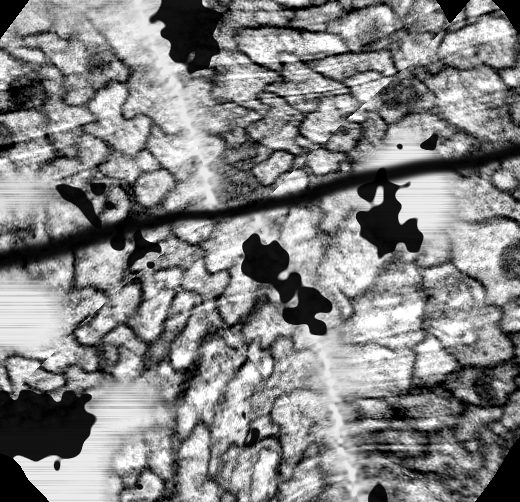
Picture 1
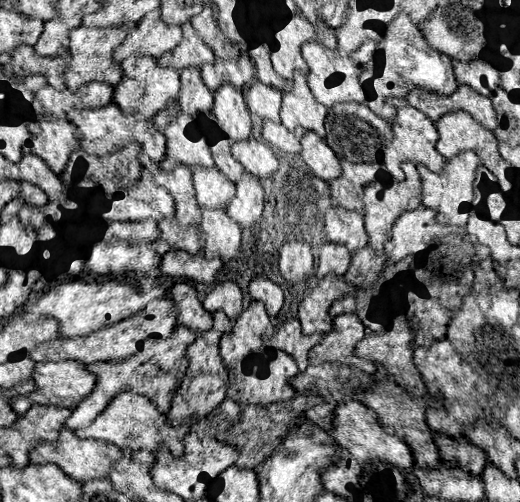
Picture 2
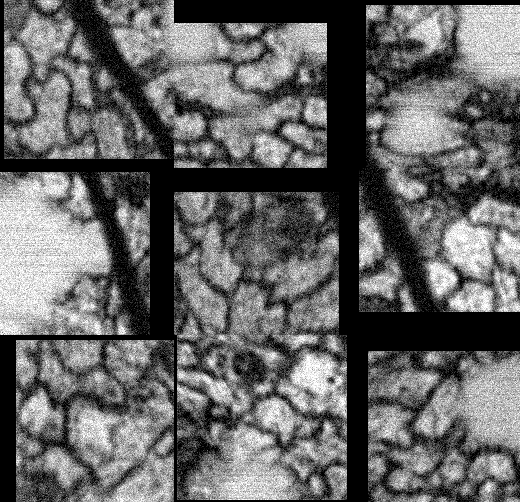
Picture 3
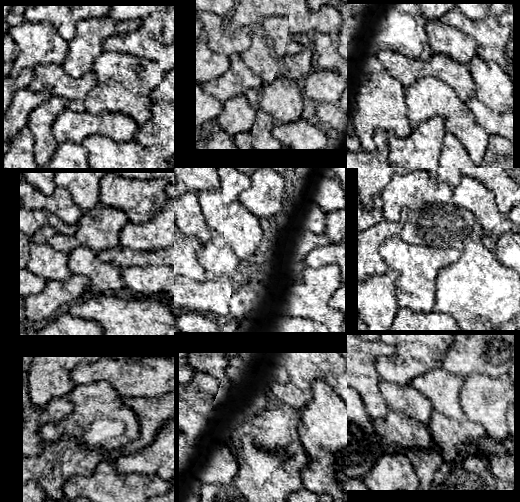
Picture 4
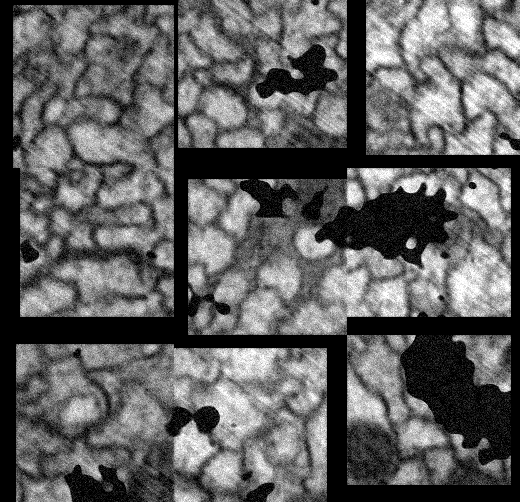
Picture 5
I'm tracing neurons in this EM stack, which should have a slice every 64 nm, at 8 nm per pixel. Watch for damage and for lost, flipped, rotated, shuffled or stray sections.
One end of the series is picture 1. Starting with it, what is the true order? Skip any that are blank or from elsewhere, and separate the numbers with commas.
1, 5, 4, 3, 2

